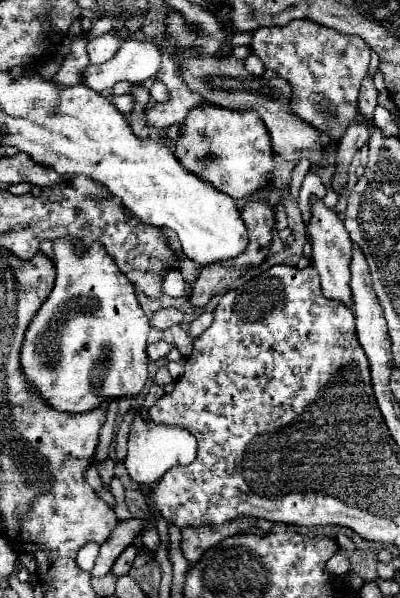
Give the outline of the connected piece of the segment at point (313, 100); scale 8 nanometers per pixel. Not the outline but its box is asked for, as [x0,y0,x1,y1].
[251,19,371,141]

